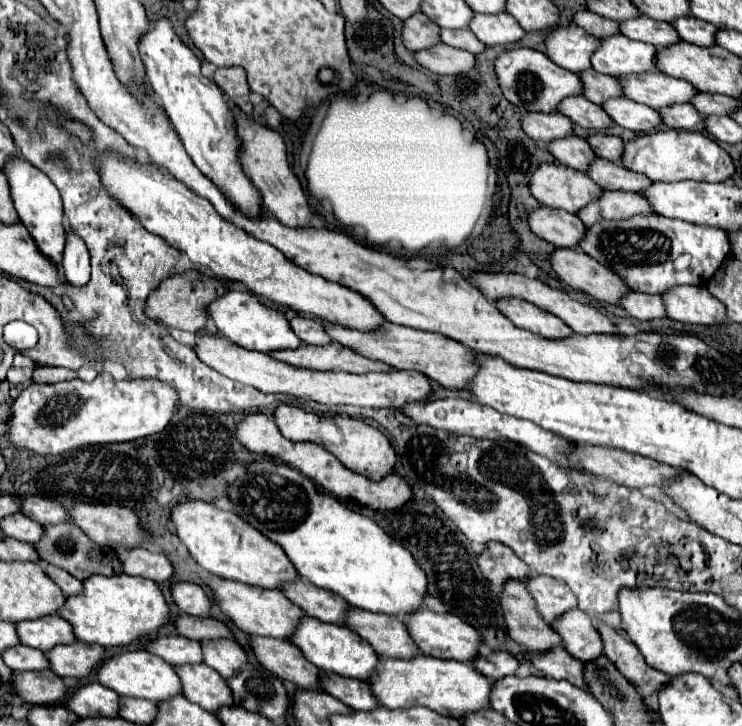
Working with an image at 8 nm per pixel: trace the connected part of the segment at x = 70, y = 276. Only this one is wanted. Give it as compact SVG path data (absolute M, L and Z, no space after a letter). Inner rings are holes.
M66 230L66 246L64 246L64 258L62 258L62 272L66 280L74 286L88 284L90 278L90 254L84 244L84 240L72 232Z

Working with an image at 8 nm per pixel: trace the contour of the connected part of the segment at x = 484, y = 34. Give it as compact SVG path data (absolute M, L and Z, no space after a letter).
M500 12L500 14L492 14L492 16L476 14L470 30L476 34L476 38L480 38L488 46L514 44L526 36L524 28L508 12Z

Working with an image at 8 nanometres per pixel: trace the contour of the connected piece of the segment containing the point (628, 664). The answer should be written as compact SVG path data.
M606 622L598 626L602 644L604 644L604 654L616 662L618 670L636 686L640 688L642 696L654 694L662 684L668 682L668 674L648 666L644 662L644 656L636 648L634 642L618 634L614 628L610 628Z

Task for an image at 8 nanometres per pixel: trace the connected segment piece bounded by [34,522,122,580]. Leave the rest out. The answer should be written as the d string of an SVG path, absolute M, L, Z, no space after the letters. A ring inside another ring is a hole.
M66 522L60 526L44 526L44 530L46 530L44 538L34 548L38 550L40 558L44 558L48 564L64 568L78 580L86 580L94 574L102 574L102 576L122 574L122 562L116 558L116 552L106 546L96 546L96 542L92 542L74 522Z

